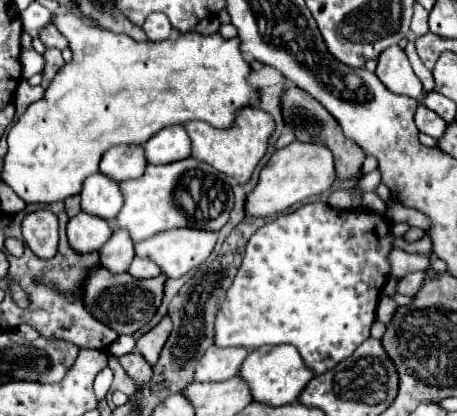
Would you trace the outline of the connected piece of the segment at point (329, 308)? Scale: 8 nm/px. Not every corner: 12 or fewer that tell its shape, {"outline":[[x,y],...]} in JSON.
{"outline":[[318,201],[248,241],[216,345],[316,375],[370,337],[390,219]]}

